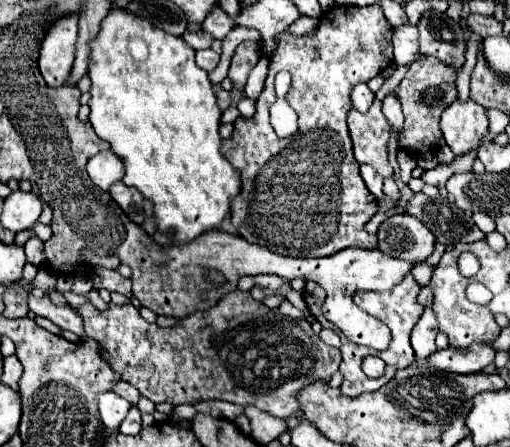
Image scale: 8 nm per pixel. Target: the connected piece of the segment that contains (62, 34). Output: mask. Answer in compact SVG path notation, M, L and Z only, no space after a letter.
M77 16L59 18L45 34L39 50L39 70L51 88L59 88L67 82L77 42Z

